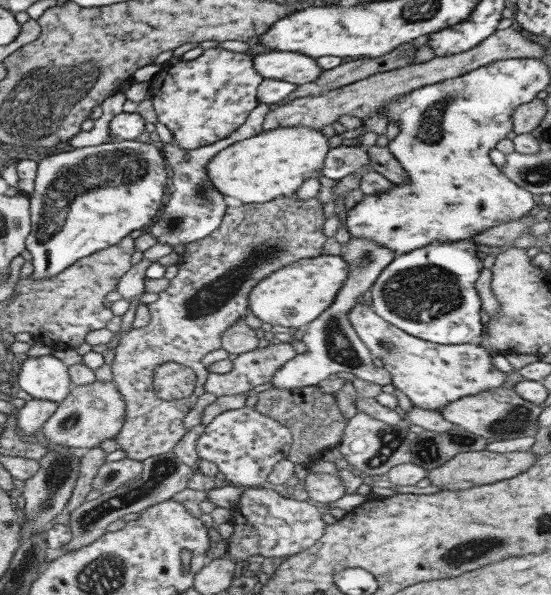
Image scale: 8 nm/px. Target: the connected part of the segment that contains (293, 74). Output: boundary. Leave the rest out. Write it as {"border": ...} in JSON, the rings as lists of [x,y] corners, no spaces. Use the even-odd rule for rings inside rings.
{"border":[[[271,50],[253,56],[253,66],[264,79],[285,81],[295,86],[316,83],[324,69],[316,58],[297,52]]]}

